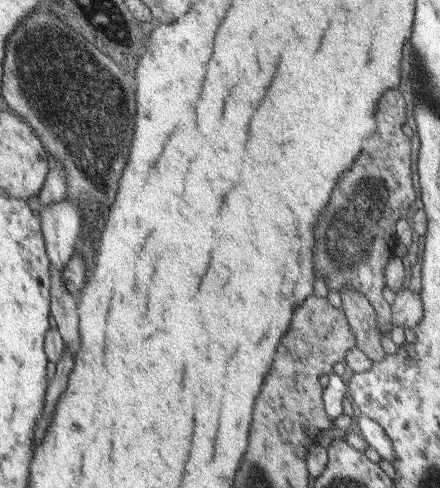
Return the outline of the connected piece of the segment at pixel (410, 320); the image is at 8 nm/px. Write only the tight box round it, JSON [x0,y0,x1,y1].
[390,288,423,328]

